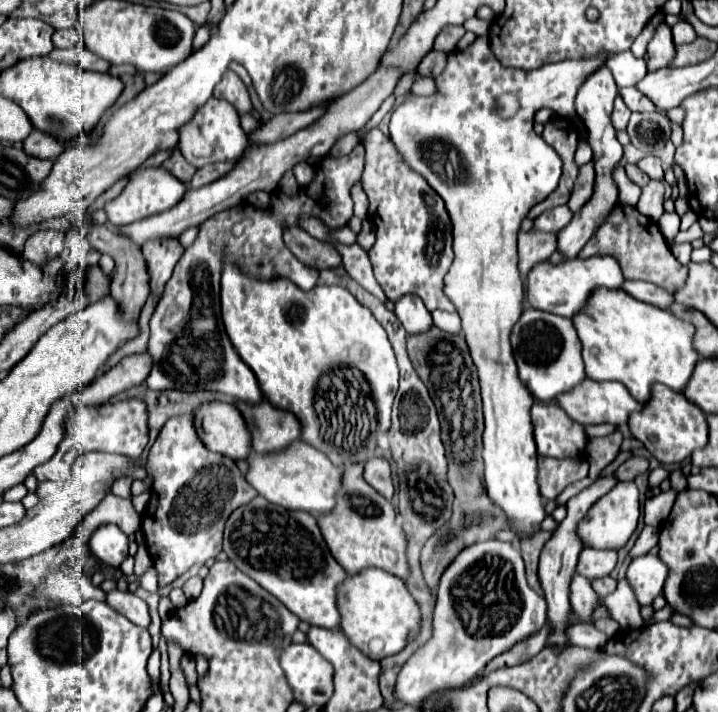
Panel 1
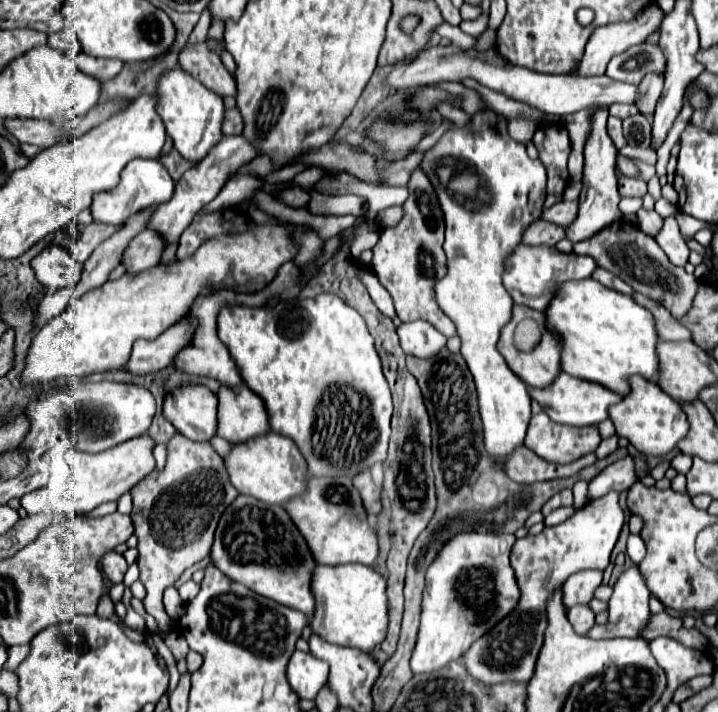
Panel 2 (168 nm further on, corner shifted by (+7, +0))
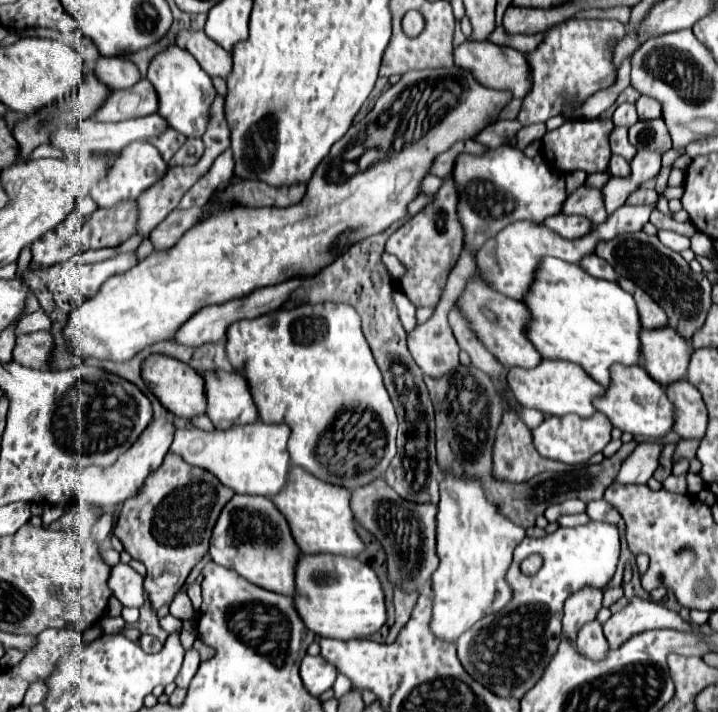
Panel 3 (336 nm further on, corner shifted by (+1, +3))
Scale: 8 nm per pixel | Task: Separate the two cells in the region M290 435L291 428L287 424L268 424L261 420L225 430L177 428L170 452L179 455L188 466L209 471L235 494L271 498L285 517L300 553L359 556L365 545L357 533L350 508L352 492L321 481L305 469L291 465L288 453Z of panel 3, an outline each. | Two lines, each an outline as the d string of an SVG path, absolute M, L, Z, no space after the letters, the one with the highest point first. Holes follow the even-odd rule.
M255 421L247 426L202 431L199 428L177 428L170 452L179 455L188 466L209 471L235 494L260 495L270 498L283 489L291 466L287 424L268 424Z
M295 465L290 466L283 489L270 495L275 507L285 517L300 553L356 557L364 550L365 545L356 530L350 497L352 492L349 490L321 481Z

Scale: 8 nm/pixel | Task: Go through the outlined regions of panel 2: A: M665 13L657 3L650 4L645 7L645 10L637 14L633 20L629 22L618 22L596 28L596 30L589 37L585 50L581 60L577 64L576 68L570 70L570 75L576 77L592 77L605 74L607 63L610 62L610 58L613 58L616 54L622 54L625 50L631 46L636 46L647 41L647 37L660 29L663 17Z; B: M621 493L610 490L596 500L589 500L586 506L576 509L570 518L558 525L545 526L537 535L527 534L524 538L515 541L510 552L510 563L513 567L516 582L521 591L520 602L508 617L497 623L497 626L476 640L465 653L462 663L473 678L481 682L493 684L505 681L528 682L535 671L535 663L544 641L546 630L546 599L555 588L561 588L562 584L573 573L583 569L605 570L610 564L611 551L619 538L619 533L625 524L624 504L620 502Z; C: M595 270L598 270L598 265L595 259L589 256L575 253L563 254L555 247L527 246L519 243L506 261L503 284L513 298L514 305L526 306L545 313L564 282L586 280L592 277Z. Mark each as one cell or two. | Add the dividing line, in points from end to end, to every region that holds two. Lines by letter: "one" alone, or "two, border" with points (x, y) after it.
A: one
B: one
C: one

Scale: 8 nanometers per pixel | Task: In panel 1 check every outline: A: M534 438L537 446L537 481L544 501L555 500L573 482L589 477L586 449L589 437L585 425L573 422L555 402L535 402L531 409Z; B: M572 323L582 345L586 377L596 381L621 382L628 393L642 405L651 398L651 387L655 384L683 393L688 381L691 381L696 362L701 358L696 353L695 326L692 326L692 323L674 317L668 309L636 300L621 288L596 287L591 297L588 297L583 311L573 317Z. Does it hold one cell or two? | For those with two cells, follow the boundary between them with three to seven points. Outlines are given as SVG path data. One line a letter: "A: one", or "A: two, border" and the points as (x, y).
A: two, border (539, 455), (559, 458), (583, 456)
B: one

